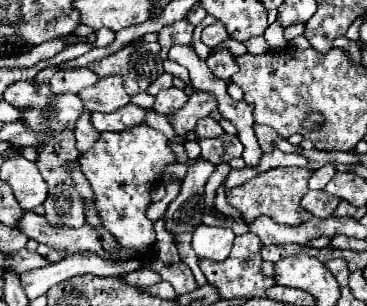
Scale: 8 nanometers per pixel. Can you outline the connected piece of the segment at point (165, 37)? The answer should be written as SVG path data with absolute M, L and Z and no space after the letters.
M181 19L173 25L167 25L159 31L159 45L161 45L161 53L163 53L163 59L169 57L169 49L173 45L189 45L191 41L191 35L193 35L193 29L195 25L191 25L189 21Z

